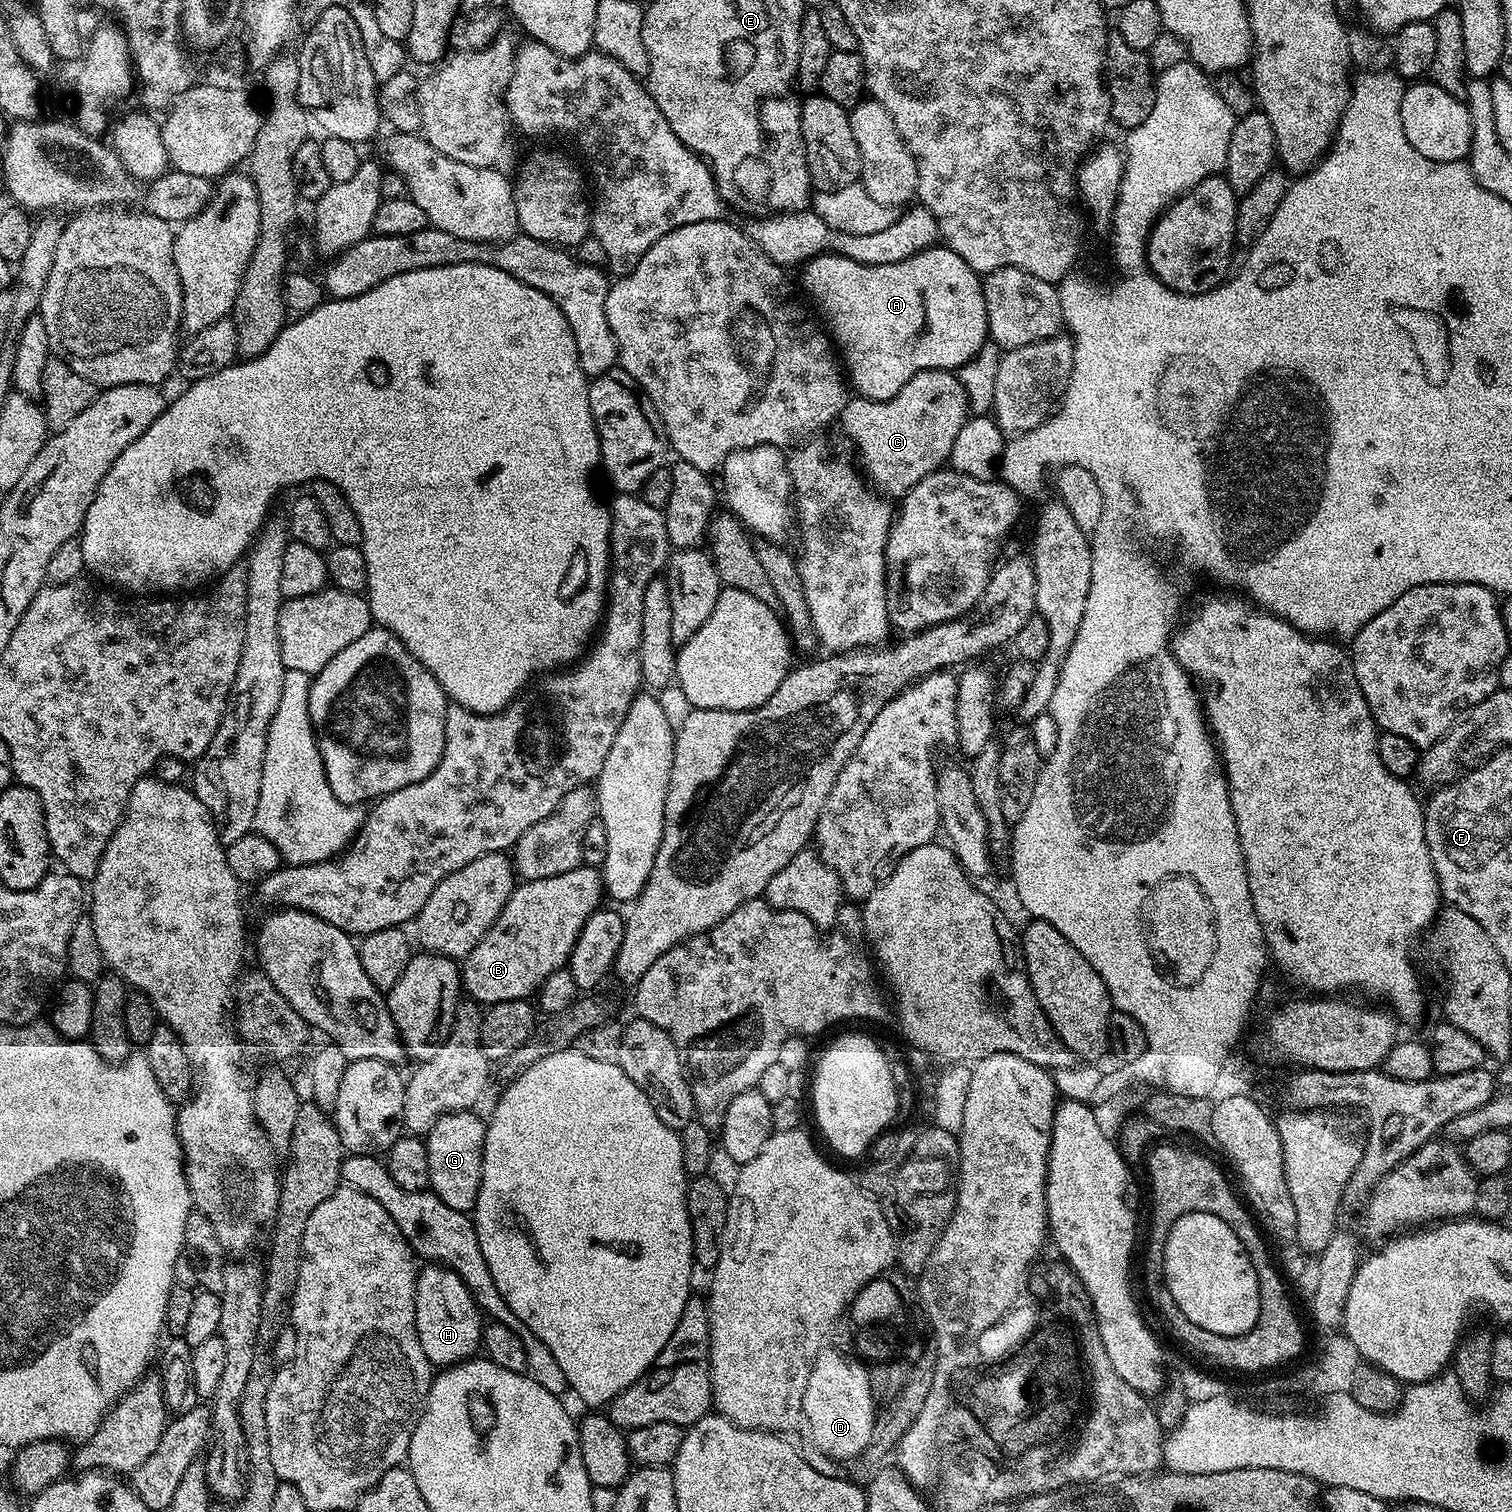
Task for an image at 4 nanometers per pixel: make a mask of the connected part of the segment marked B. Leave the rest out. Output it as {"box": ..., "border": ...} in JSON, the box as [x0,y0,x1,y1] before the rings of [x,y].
{"box":[462,866,606,1006],"border":[[[581,866],[566,874],[558,874],[545,880],[530,880],[517,883],[512,889],[506,906],[498,914],[494,926],[474,946],[474,950],[462,964],[462,988],[471,999],[481,1006],[491,1006],[498,1002],[528,1000],[539,993],[542,982],[554,974],[554,970],[565,967],[572,957],[578,934],[582,926],[601,907],[606,889],[603,875],[595,867]]]}

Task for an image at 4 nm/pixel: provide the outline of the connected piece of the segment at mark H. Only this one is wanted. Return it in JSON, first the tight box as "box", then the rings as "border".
{"box":[416,1263,482,1369],"border":[[[429,1263],[416,1277],[416,1325],[422,1354],[437,1369],[473,1359],[482,1348],[482,1309],[470,1294],[466,1282],[456,1272]]]}

